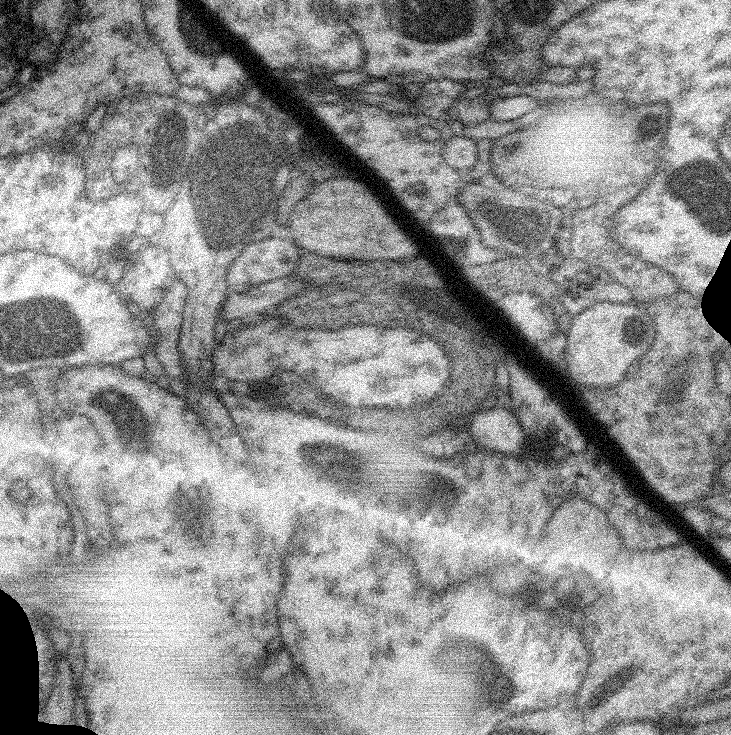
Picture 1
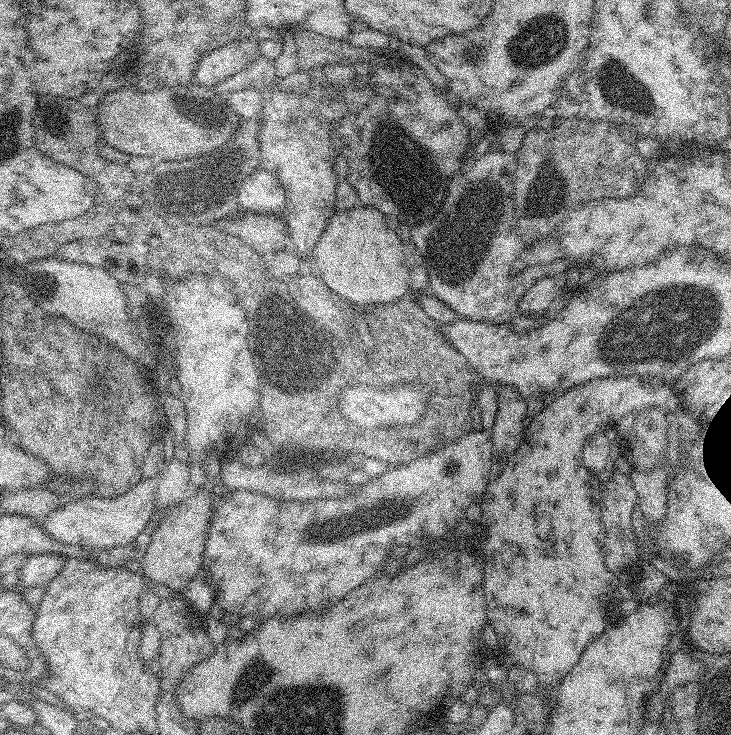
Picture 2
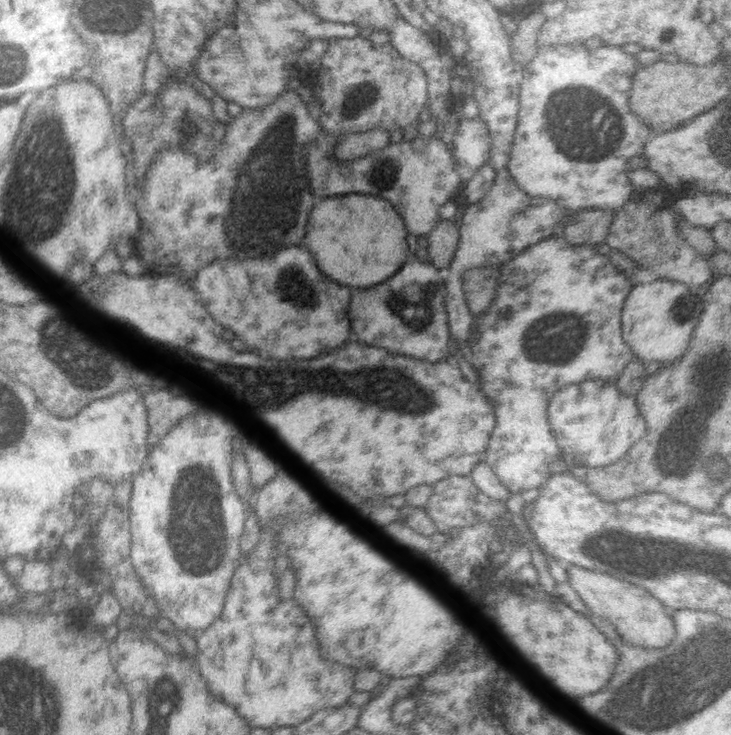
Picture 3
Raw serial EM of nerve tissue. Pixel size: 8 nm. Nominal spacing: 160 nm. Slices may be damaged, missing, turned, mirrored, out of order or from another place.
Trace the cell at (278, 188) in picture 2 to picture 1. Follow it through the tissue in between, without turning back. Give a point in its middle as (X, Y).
(453, 225)

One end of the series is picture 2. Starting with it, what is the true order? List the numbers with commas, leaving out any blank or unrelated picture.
2, 1, 3

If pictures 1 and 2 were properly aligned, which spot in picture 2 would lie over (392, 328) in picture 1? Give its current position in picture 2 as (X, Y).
(362, 365)

